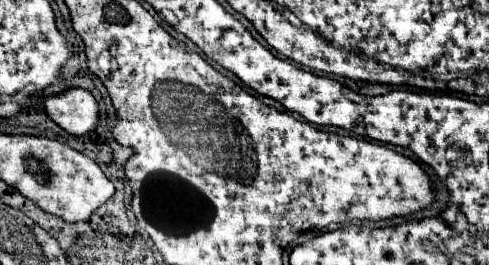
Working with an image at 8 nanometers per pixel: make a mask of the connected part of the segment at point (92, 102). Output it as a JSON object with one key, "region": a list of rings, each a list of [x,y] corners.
{"region":[[[71,88],[45,102],[47,116],[73,136],[85,136],[97,128],[99,104],[89,90]]]}

